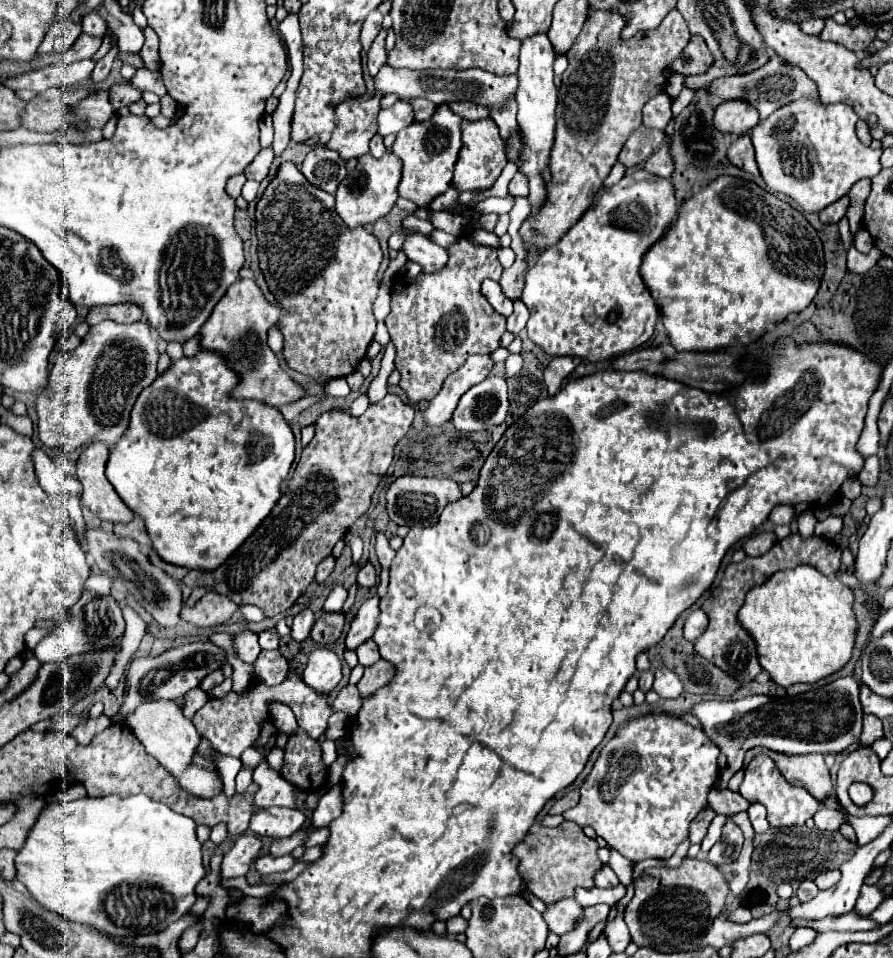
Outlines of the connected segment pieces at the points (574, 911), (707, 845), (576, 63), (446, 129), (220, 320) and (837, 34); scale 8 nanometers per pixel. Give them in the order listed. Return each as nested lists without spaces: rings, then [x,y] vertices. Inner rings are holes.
[[[567,897],[563,901],[557,901],[555,905],[547,905],[547,909],[543,911],[543,919],[545,919],[549,931],[563,935],[575,927],[575,919],[579,919],[581,913],[583,913],[583,909],[579,907],[579,903],[571,897]]]
[[[715,815],[715,819],[711,821],[711,825],[709,825],[709,829],[707,829],[707,835],[705,835],[703,843],[701,843],[701,851],[703,851],[703,853],[707,853],[707,851],[719,841],[719,837],[721,837],[721,827],[725,825],[725,821],[727,821],[725,815]]]
[[[593,9],[581,29],[581,35],[575,39],[573,47],[565,53],[569,59],[569,67],[563,73],[563,83],[559,89],[559,105],[557,105],[557,131],[555,131],[555,145],[551,151],[551,181],[547,183],[547,201],[539,215],[527,217],[521,225],[519,233],[523,241],[535,241],[535,245],[551,247],[559,237],[585,213],[585,209],[591,205],[595,193],[603,187],[605,177],[609,175],[611,167],[617,161],[617,155],[621,147],[625,145],[631,131],[639,129],[643,125],[641,109],[643,105],[657,97],[665,85],[667,79],[663,71],[679,57],[683,47],[689,43],[689,29],[687,21],[683,21],[683,15],[673,9],[663,19],[663,23],[653,31],[643,31],[631,37],[629,41],[621,39],[621,31],[625,27],[625,17],[615,11],[597,11]],[[531,229],[537,231],[537,235],[531,235]]]
[[[439,105],[431,119],[421,121],[421,123],[412,123],[407,129],[397,133],[397,139],[391,149],[403,161],[399,197],[413,201],[417,207],[427,207],[437,195],[449,189],[457,153],[461,149],[461,127],[459,125],[461,125],[461,117],[451,113],[447,105]]]
[[[237,279],[227,289],[219,305],[215,305],[207,325],[201,329],[201,347],[215,349],[225,355],[229,365],[241,375],[241,385],[233,391],[237,399],[261,399],[269,405],[281,407],[305,397],[305,387],[293,381],[281,367],[275,353],[267,345],[267,329],[281,317],[281,309],[269,303],[253,279]]]
[[[827,19],[825,29],[821,31],[819,37],[823,41],[839,43],[839,45],[855,51],[857,55],[863,55],[863,51],[875,39],[875,29],[877,27],[871,23],[859,23],[857,27],[849,27],[849,25],[837,25],[833,19]]]

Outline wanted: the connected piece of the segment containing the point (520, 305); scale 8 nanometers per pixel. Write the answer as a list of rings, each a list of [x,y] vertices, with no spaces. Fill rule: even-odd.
[[[513,299],[513,305],[515,305],[515,311],[507,317],[507,331],[517,335],[529,321],[529,309],[521,299]]]

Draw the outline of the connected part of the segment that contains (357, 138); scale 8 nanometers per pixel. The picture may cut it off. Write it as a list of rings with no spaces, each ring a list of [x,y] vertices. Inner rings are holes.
[[[381,91],[371,99],[349,97],[337,107],[337,127],[327,143],[329,149],[337,151],[345,161],[369,153],[369,141],[377,133],[375,117],[379,115]]]

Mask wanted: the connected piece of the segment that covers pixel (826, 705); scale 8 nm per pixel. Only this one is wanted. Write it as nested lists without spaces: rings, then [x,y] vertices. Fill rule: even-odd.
[[[849,675],[795,697],[749,695],[737,701],[695,703],[691,711],[699,719],[703,733],[717,743],[729,763],[729,771],[721,771],[715,787],[725,789],[733,773],[741,769],[743,753],[757,745],[787,755],[807,755],[839,753],[857,743],[859,733],[863,731],[859,683],[861,679],[857,675]]]

